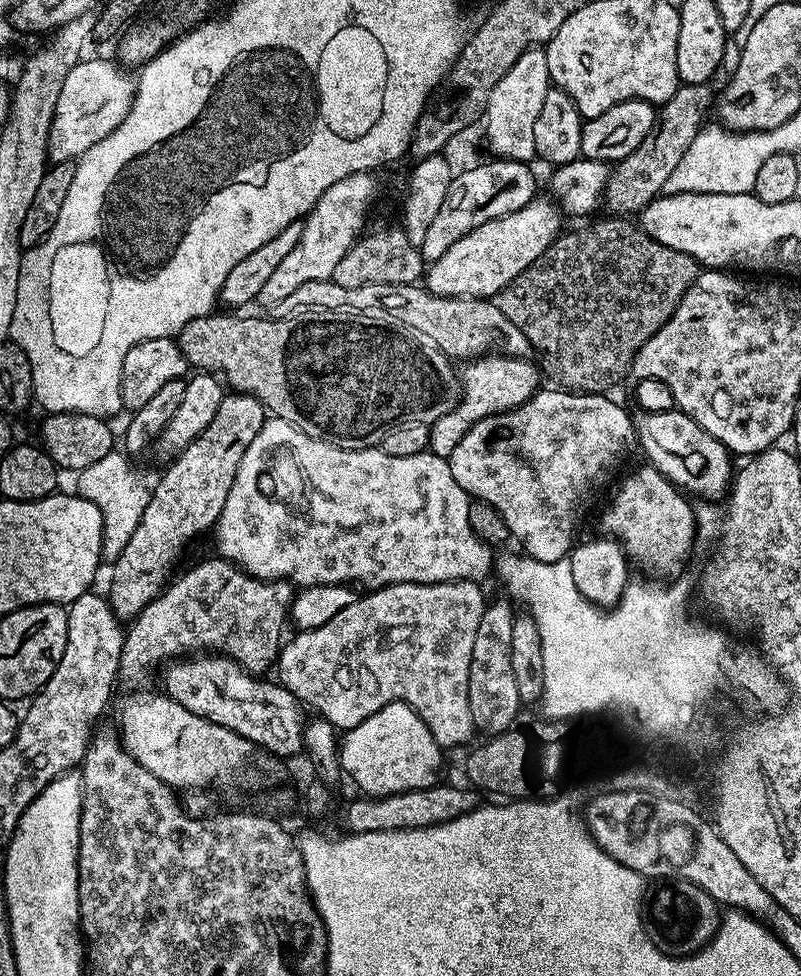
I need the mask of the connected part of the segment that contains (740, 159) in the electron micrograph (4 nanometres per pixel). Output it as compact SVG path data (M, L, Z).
M718 122L700 129L690 147L678 162L670 181L672 192L709 192L710 194L742 194L752 192L754 178L766 155L766 134L762 131L734 132Z

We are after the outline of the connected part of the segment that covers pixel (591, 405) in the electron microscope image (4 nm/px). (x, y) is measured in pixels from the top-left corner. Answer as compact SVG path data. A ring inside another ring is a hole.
M559 390L560 392L537 391L536 395L530 397L522 406L511 408L505 412L499 412L493 416L482 418L462 434L458 446L454 446L451 456L447 457L450 470L454 474L454 479L458 481L458 486L468 492L469 497L486 502L502 514L506 522L509 533L513 537L520 539L523 551L529 556L533 556L538 562L558 562L565 559L571 553L577 543L576 531L580 528L580 523L584 520L584 515L592 508L592 503L596 500L596 495L607 486L612 480L612 475L620 468L620 463L624 460L624 455L628 452L628 443L633 443L634 429L629 409L624 409L622 405L615 404L608 394L581 394L575 390Z

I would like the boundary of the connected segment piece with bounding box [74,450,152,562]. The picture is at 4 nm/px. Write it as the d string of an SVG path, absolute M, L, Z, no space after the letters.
M113 450L74 476L75 495L94 502L94 506L102 510L102 557L108 562L116 561L118 554L126 550L126 542L130 542L134 530L138 530L138 522L142 522L142 514L146 514L146 506L152 497L149 485L140 481L131 463L133 461L123 451Z

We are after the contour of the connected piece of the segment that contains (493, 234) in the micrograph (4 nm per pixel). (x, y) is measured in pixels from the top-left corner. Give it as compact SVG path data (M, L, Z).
M537 198L522 210L497 220L482 222L466 238L458 238L442 258L426 268L426 287L439 296L483 296L495 298L518 274L522 274L561 235L562 212L551 199Z

